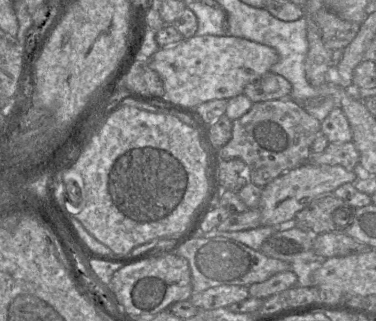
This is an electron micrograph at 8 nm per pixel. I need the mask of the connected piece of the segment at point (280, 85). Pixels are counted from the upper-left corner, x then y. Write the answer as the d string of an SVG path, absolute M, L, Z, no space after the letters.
M267 72L256 81L249 83L243 90L252 103L279 100L290 96L291 83L283 76Z

